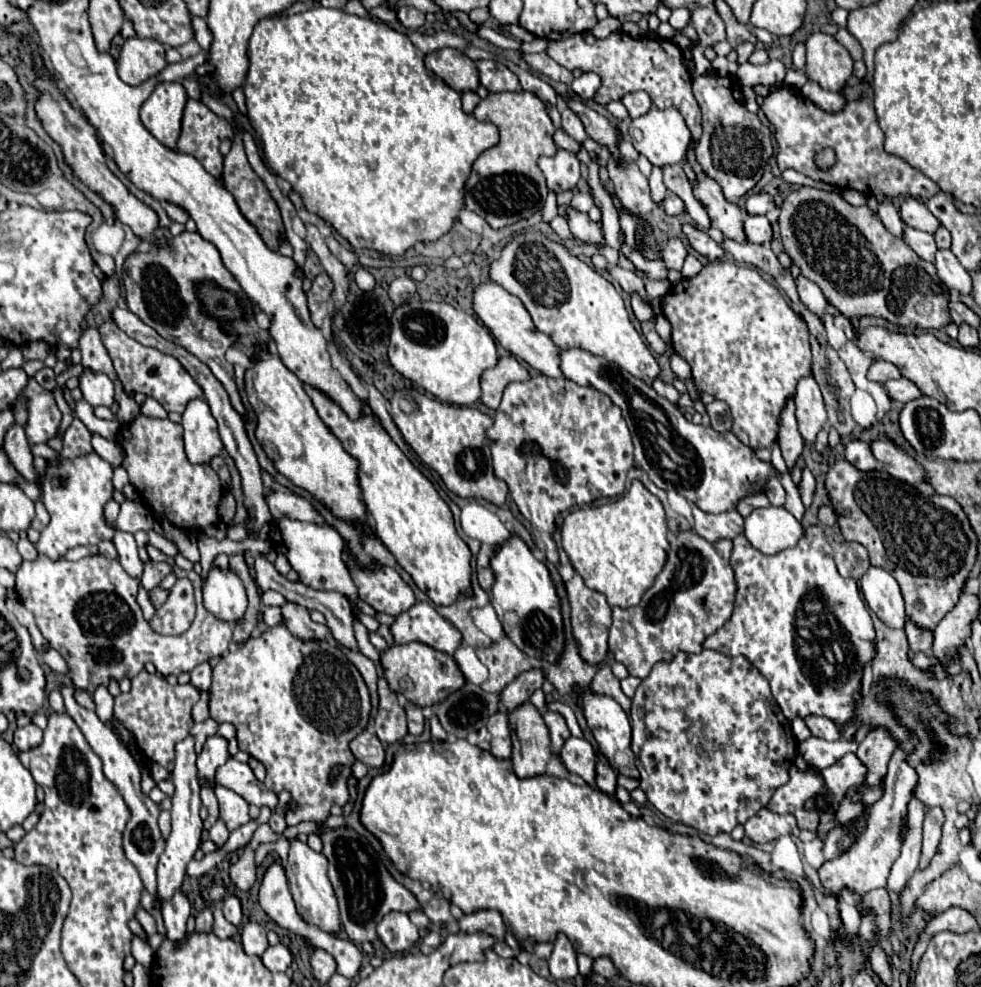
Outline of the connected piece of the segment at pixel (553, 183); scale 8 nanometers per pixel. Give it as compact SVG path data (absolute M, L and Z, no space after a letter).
M558 149L552 157L540 157L538 167L546 179L546 185L550 191L564 193L576 187L580 181L580 161L564 149Z

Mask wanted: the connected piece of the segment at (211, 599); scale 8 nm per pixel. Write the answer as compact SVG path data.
M212 565L202 585L204 607L222 621L236 623L246 611L246 591L240 577L230 569Z

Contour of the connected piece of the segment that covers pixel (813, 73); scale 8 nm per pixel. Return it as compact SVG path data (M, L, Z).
M812 33L806 41L806 67L808 79L816 81L828 91L840 91L852 75L852 57L844 45L828 33Z

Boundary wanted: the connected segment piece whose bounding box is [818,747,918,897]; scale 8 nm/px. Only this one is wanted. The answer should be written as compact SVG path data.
M896 747L888 765L886 779L884 779L884 795L872 805L870 823L866 831L844 853L840 853L834 859L824 861L824 865L818 869L822 887L826 889L826 893L840 897L844 889L852 889L856 891L856 895L864 895L876 887L886 887L890 867L896 861L896 855L900 855L902 815L906 815L906 805L908 805L912 789L916 787L916 781L918 781L918 775L914 767L908 763L908 753L902 747Z

